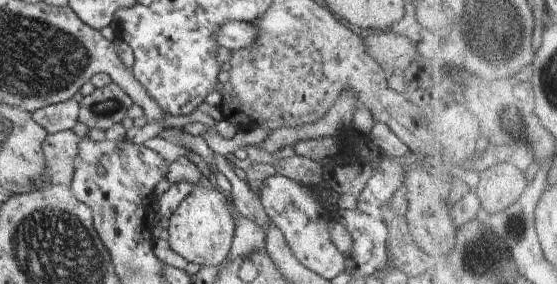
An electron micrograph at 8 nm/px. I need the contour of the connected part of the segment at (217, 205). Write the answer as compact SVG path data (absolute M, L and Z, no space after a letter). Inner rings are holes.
M194 186L194 191L184 199L171 216L169 245L187 263L219 267L230 254L235 231L235 219L230 213L229 196L208 187Z

